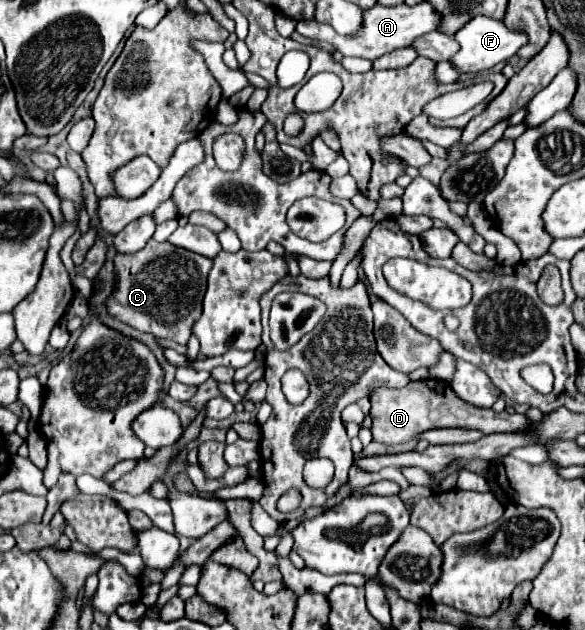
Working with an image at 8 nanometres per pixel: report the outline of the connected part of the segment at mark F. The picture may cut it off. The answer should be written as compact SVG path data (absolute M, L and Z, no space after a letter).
M474 16L470 22L466 22L458 32L456 32L456 40L460 44L460 50L454 54L454 66L466 74L466 72L480 72L480 70L488 70L492 66L496 66L502 60L508 60L510 56L514 56L522 46L526 46L528 36L520 30L510 30L504 20L494 20L488 16Z

